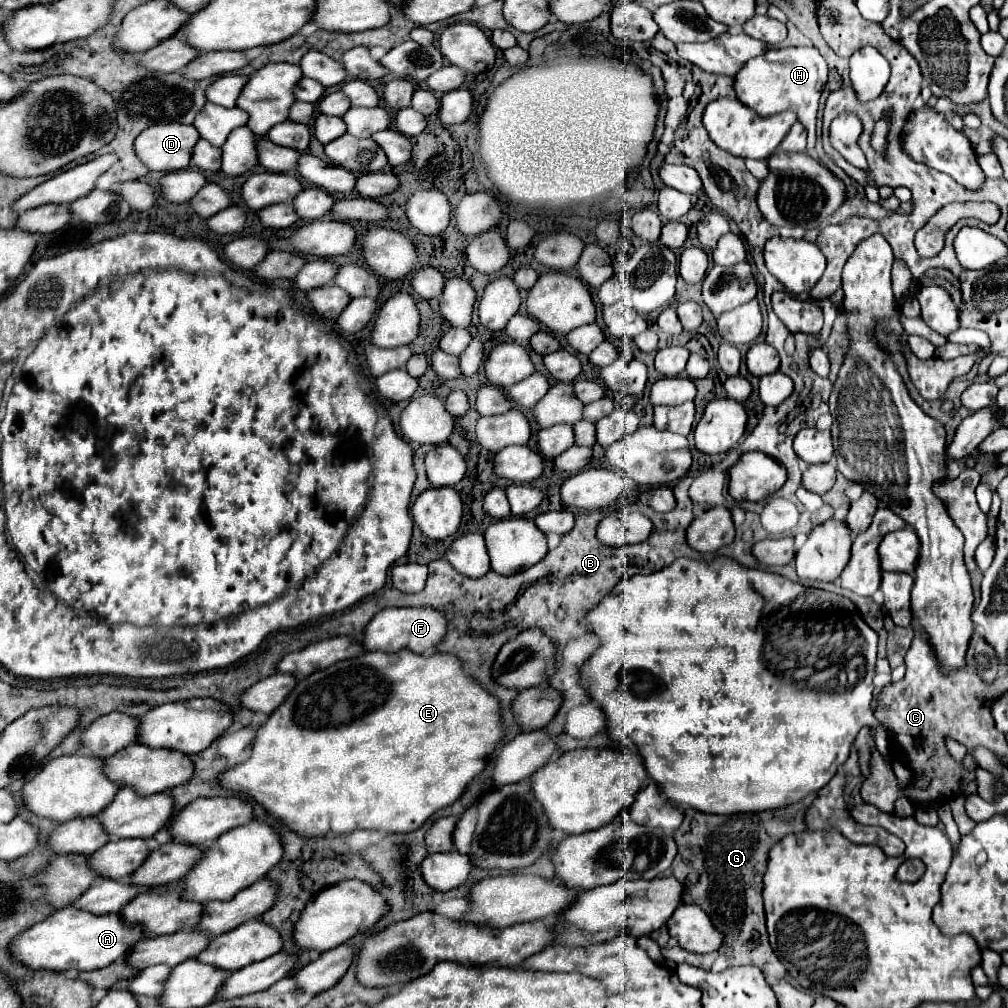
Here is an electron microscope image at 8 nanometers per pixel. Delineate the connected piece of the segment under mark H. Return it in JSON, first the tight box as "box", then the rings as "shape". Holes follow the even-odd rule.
{"box":[734,46,828,156],"shape":[[[814,46],[808,48],[770,48],[766,54],[748,60],[742,70],[734,78],[734,90],[742,104],[758,112],[760,116],[772,116],[784,110],[792,110],[798,114],[798,120],[806,126],[807,150],[812,156],[816,144],[816,114],[818,114],[818,102],[824,90],[824,84],[828,80],[828,64],[820,56],[820,52]],[[774,106],[800,106],[800,108],[774,108]]]}

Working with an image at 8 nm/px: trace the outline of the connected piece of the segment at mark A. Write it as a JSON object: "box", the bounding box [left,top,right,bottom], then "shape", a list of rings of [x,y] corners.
{"box":[12,906,144,972],"shape":[[[66,906],[56,910],[46,920],[34,924],[26,932],[18,934],[18,940],[12,944],[12,956],[30,968],[46,968],[58,972],[96,970],[124,958],[134,942],[142,936],[144,932],[138,932],[138,928],[126,928],[126,924],[118,920],[118,914],[96,916],[76,906]]]}

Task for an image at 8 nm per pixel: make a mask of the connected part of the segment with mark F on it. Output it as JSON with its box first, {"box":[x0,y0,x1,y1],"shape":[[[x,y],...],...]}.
{"box":[362,608,446,654],"shape":[[[388,608],[378,612],[370,620],[370,624],[364,630],[362,644],[370,650],[382,650],[382,652],[398,652],[402,648],[408,648],[416,654],[424,654],[426,650],[436,648],[442,638],[446,636],[446,616],[444,612],[438,612],[436,608]]]}

